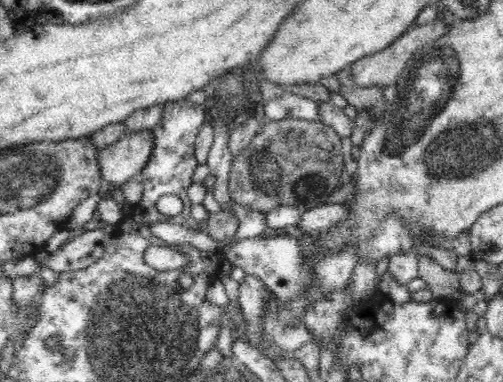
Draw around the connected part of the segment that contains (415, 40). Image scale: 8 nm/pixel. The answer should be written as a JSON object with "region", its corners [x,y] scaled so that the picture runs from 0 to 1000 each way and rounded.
{"region":[[[871,50],[851,63],[833,65],[829,71],[821,68],[809,76],[769,126],[740,144],[724,147],[718,157],[710,157],[710,162],[700,170],[698,181],[702,186],[706,225],[718,225],[720,230],[750,225],[765,241],[775,223],[789,223],[817,149],[825,144],[835,126],[841,126],[863,105],[875,102],[891,79],[889,63]]]}

